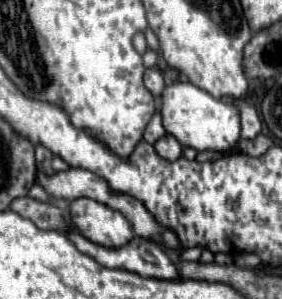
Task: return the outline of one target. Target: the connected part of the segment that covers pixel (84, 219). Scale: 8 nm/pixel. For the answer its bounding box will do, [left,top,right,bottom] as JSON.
[71,199,133,247]

